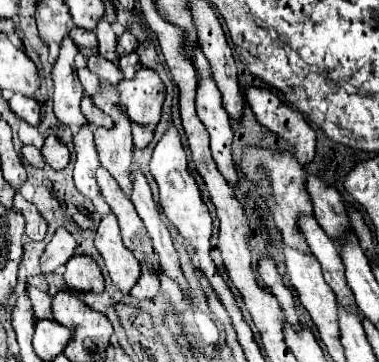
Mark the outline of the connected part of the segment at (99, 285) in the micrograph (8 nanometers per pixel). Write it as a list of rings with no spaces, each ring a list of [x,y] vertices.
[[[73,256],[65,264],[65,286],[73,292],[103,292],[103,274],[87,256]]]

